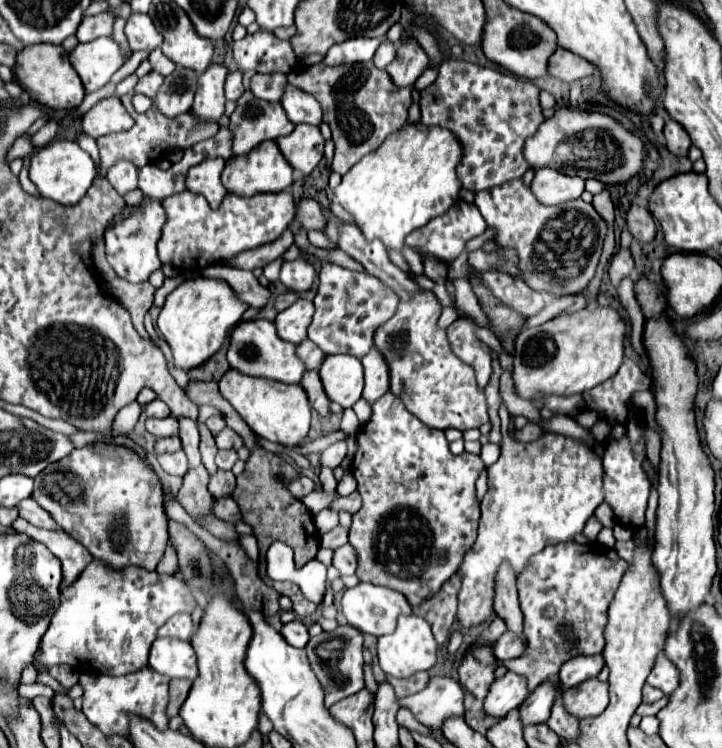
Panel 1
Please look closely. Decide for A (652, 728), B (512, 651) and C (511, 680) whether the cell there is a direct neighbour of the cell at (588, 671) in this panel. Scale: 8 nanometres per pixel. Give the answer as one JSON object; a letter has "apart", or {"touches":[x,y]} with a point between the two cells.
{"A":"apart","B":"apart","C":"apart"}

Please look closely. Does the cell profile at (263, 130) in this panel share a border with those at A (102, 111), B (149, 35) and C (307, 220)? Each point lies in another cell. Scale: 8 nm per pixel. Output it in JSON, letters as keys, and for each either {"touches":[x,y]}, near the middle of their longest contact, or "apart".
{"A":"apart","B":"apart","C":"apart"}

